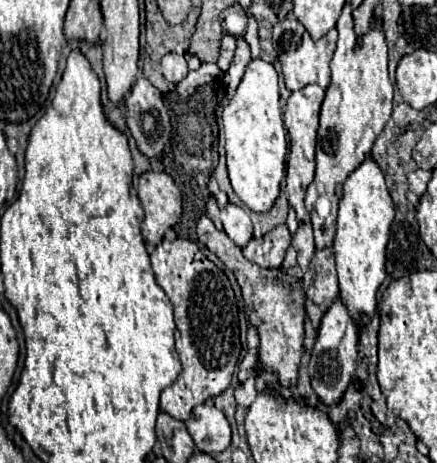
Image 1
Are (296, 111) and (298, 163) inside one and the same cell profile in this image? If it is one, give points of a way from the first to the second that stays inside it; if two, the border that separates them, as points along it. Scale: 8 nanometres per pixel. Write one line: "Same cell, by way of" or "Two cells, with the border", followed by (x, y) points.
Same cell, by way of (297, 149)

